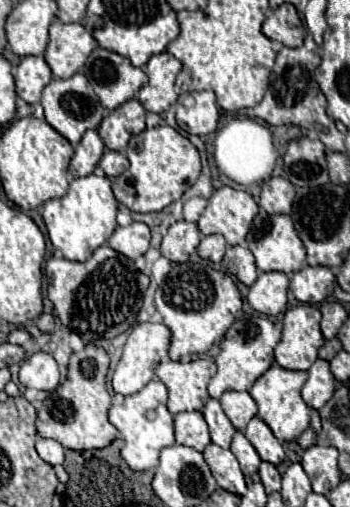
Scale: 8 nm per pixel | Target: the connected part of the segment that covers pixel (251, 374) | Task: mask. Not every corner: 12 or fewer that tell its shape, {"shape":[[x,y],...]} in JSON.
{"shape":[[241,314],[219,344],[211,398],[249,390],[281,330]]}

